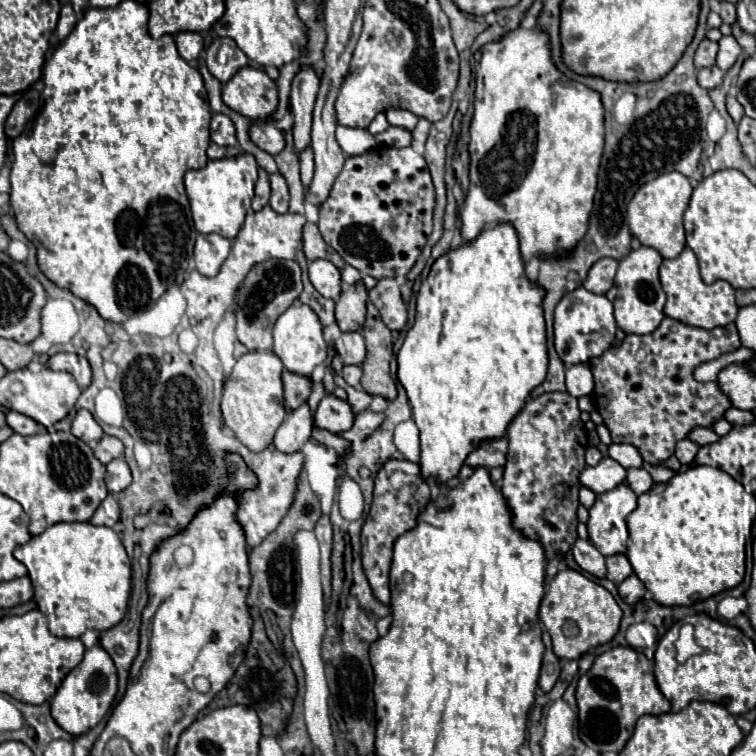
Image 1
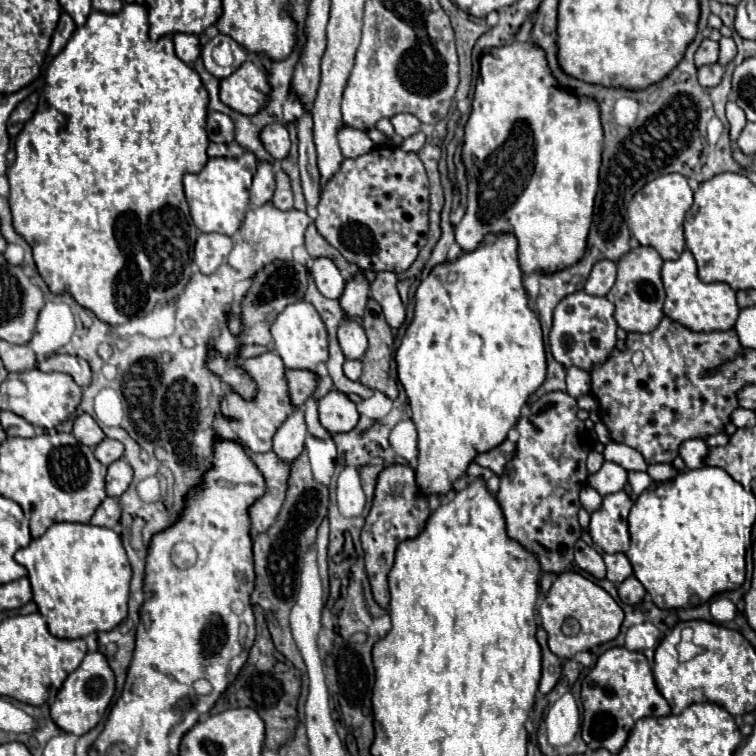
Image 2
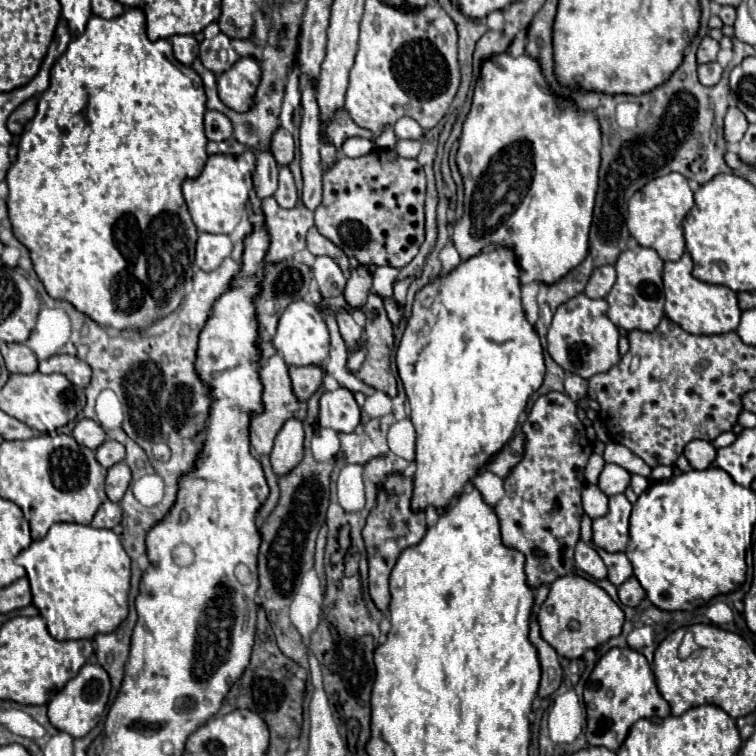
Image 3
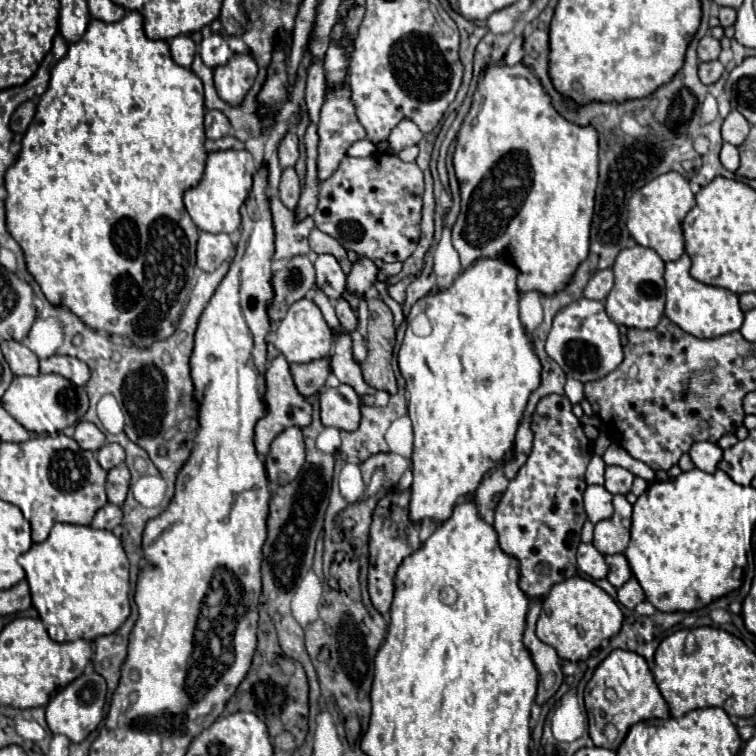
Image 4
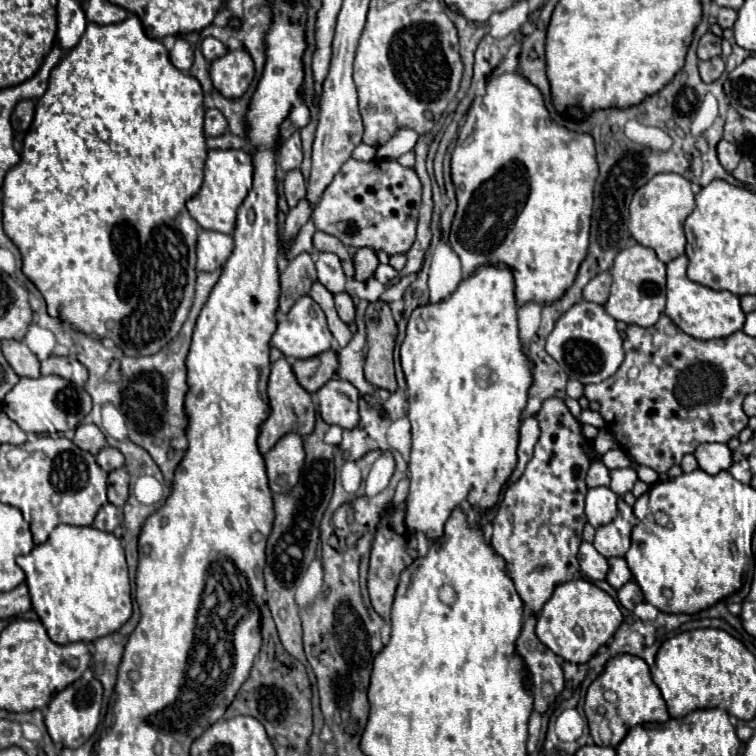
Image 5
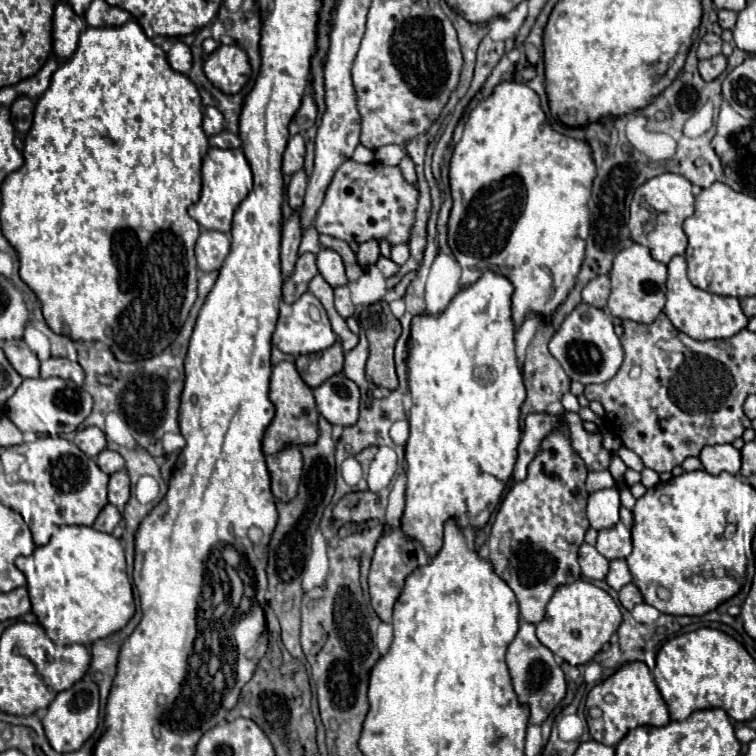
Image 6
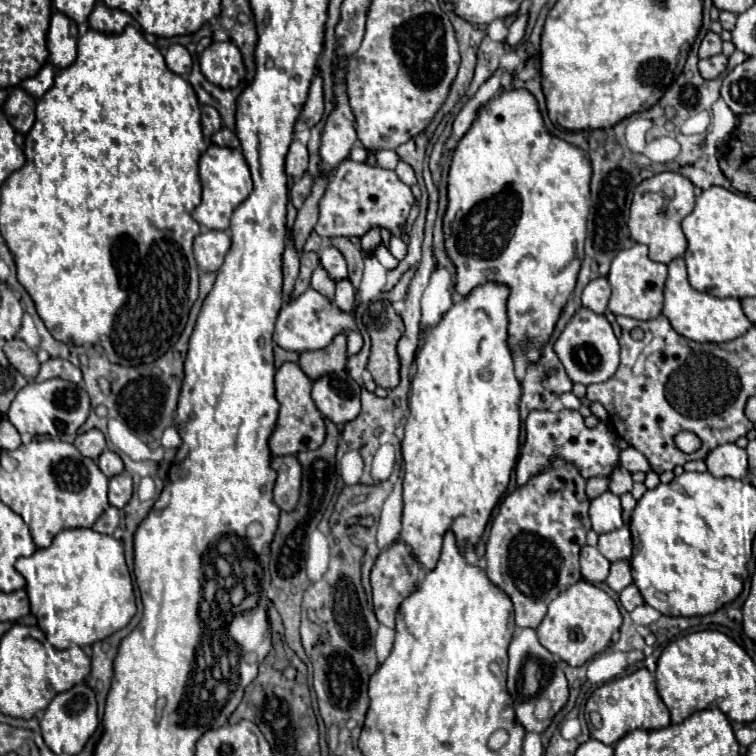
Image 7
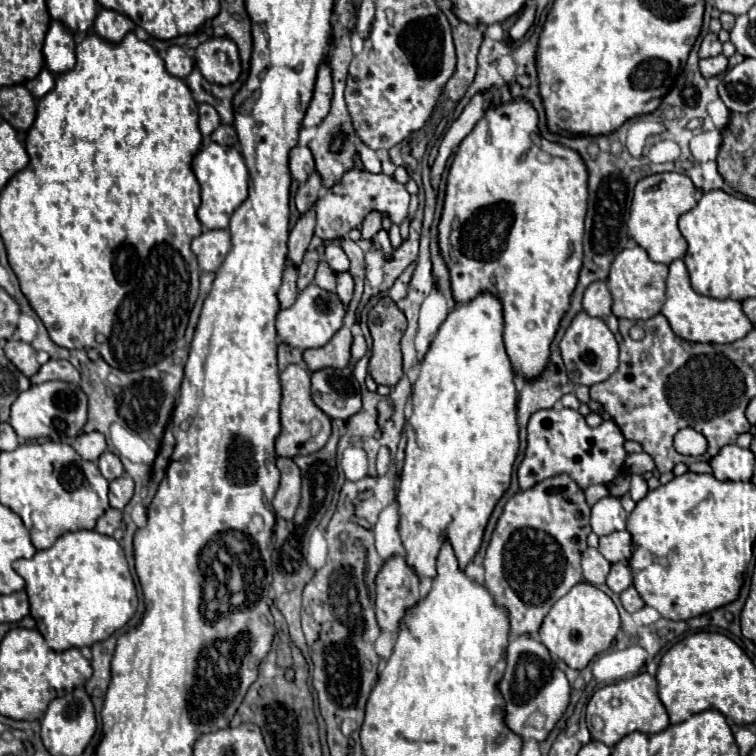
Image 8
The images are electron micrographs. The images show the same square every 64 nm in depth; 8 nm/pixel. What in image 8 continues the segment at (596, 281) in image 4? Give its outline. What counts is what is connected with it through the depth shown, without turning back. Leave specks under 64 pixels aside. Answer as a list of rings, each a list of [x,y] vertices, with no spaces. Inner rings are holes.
[[[594,282],[584,292],[584,312],[596,318],[608,318],[612,314],[612,298],[604,282]]]

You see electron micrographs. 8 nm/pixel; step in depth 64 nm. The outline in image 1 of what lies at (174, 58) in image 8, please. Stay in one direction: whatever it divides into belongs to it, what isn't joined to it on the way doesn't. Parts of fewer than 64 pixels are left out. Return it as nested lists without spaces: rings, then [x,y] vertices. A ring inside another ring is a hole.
[[[180,32],[176,34],[176,46],[180,56],[190,62],[196,60],[204,48],[204,38],[198,32]]]

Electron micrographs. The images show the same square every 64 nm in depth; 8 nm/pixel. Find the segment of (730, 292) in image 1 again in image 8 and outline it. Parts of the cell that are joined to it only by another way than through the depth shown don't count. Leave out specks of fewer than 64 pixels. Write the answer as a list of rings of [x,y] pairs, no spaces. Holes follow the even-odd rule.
[[[674,260],[670,264],[670,274],[666,282],[666,302],[662,314],[670,322],[672,332],[688,342],[702,344],[728,344],[744,338],[752,330],[752,322],[742,312],[742,304],[736,300],[716,300],[702,294],[696,294],[690,286],[688,270],[682,260]]]

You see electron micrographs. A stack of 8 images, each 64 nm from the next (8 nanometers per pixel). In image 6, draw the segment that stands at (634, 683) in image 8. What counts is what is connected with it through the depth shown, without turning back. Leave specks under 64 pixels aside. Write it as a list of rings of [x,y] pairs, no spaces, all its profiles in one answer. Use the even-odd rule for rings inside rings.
[[[634,662],[628,666],[622,666],[616,674],[606,678],[604,682],[596,684],[588,698],[586,708],[598,706],[602,710],[600,720],[588,720],[590,734],[596,742],[602,742],[606,746],[616,746],[628,730],[638,726],[666,726],[670,722],[668,706],[664,698],[658,692],[658,686],[644,662]]]

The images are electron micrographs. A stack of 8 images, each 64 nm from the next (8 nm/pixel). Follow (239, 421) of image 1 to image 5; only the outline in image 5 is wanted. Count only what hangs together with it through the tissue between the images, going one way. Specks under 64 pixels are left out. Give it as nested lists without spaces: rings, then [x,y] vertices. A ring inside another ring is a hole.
[[[280,358],[272,364],[272,372],[270,372],[270,382],[268,382],[268,398],[270,398],[270,408],[272,408],[272,414],[270,418],[262,424],[260,428],[260,438],[258,438],[258,448],[262,454],[270,452],[274,448],[274,444],[290,434],[290,432],[296,432],[298,436],[308,436],[308,432],[312,432],[314,428],[314,422],[316,422],[316,406],[312,402],[312,396],[310,392],[306,392],[294,372],[292,372],[292,366],[286,358]]]

